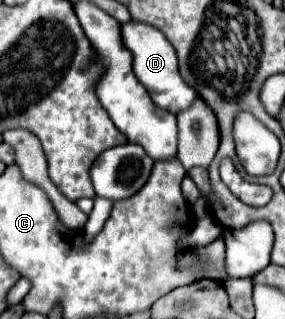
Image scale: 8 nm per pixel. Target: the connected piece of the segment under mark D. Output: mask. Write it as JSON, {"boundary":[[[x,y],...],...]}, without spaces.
{"boundary":[[[128,22],[122,24],[122,40],[124,46],[134,56],[134,74],[148,90],[152,102],[172,114],[178,114],[182,110],[188,110],[196,102],[196,90],[192,90],[178,74],[178,60],[172,44],[164,38],[164,34],[148,24],[140,22]]]}

